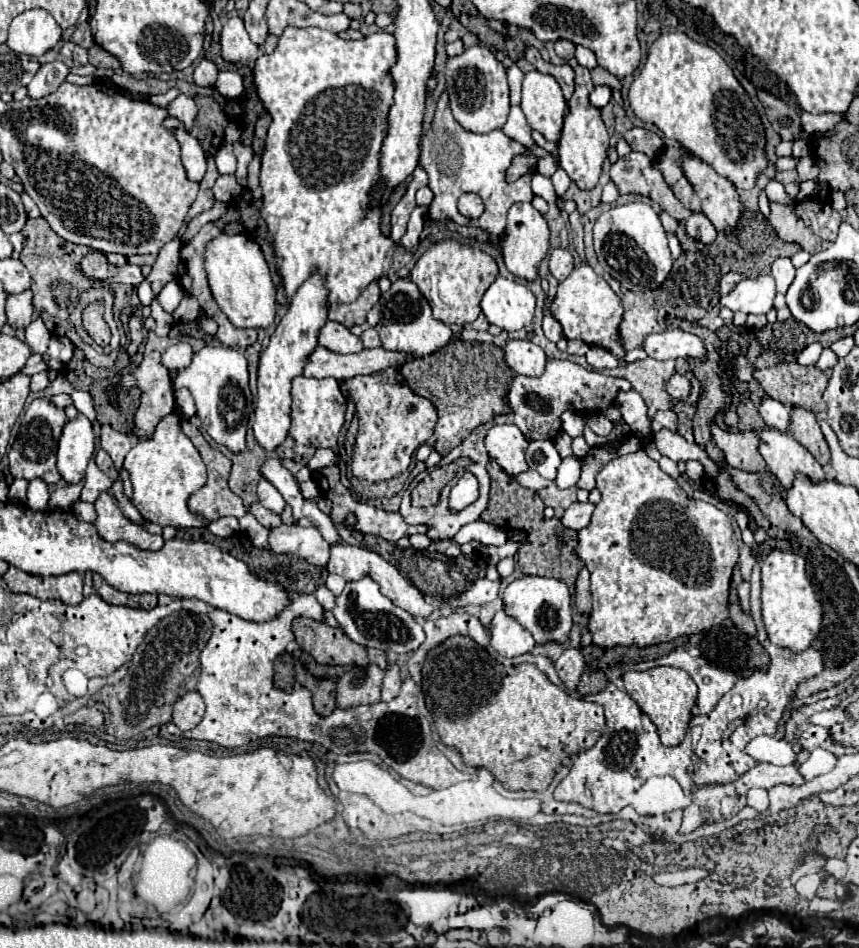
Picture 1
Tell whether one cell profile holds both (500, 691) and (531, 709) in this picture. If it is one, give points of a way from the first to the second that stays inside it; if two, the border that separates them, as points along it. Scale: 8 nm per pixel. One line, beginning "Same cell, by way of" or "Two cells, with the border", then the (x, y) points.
Same cell, by way of (516, 699)

